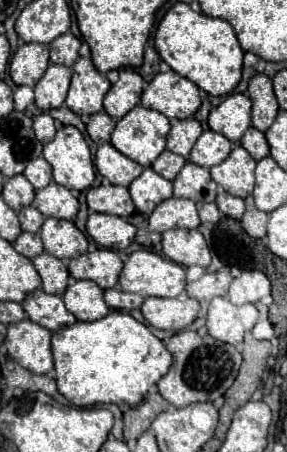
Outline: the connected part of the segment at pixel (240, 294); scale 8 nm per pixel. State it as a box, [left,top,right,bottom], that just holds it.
[228,270,270,304]

